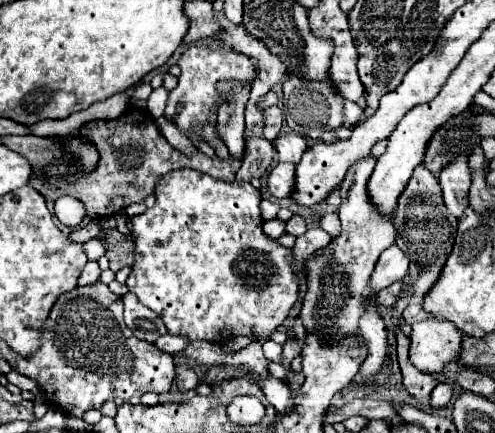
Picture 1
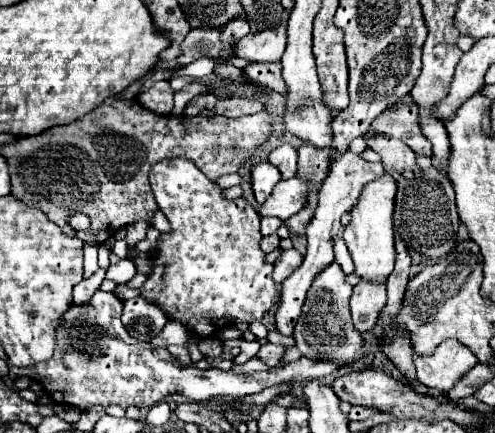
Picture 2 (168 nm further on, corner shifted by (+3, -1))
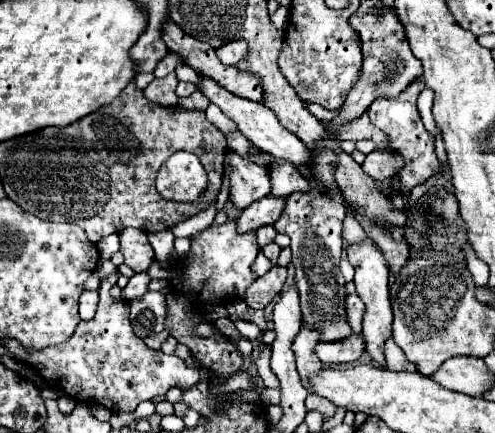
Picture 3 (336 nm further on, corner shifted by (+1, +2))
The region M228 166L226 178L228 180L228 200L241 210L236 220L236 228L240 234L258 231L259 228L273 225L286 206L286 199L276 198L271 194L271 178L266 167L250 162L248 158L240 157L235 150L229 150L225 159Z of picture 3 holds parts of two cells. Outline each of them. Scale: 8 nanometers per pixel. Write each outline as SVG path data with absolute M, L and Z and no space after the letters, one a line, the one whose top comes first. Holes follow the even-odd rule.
M235 150L228 151L225 165L228 166L228 200L237 209L250 207L271 194L271 178L266 167L240 157Z
M269 194L259 202L251 203L250 207L241 210L240 217L236 220L236 228L240 234L258 231L259 228L273 225L286 206L286 199L276 198Z

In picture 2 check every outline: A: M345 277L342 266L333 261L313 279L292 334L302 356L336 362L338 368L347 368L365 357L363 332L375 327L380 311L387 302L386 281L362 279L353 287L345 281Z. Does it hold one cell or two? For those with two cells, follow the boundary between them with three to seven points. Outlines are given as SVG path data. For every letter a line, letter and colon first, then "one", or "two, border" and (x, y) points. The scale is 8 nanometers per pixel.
A: two, border (353, 287), (349, 298), (350, 315), (354, 327), (362, 333)

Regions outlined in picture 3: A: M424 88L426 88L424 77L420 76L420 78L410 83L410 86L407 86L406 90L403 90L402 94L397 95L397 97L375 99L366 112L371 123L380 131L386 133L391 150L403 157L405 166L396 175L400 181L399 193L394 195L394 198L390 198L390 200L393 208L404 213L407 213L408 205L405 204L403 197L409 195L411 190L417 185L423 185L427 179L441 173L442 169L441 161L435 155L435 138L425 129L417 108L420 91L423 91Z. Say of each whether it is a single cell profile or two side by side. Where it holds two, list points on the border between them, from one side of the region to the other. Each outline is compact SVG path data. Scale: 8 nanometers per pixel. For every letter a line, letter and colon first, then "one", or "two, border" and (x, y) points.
A: one

